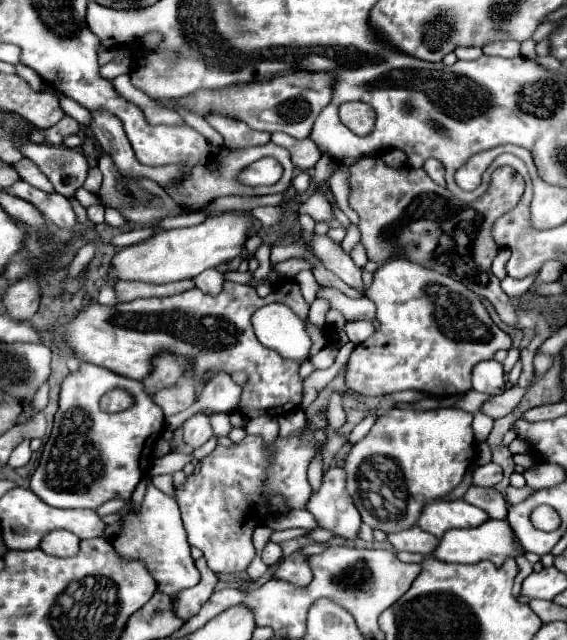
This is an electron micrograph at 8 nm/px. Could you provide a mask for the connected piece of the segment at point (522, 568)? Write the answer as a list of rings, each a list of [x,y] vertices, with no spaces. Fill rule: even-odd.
[[[522,549],[522,554],[516,559],[519,572],[514,580],[513,595],[518,597],[521,595],[521,587],[523,580],[533,572],[533,565],[525,559],[525,550]]]

